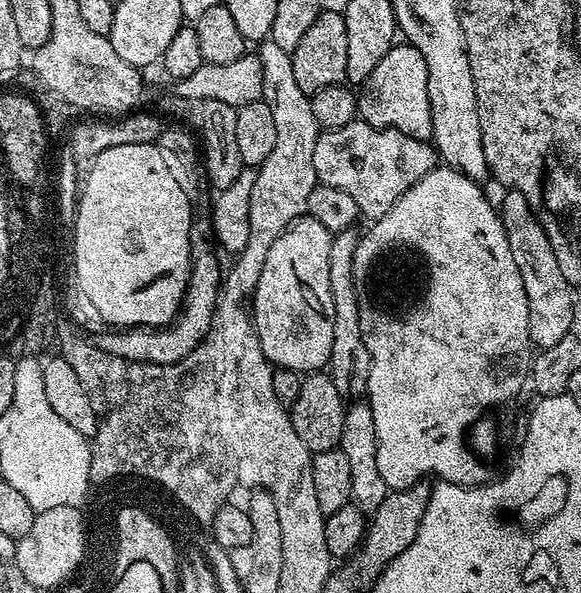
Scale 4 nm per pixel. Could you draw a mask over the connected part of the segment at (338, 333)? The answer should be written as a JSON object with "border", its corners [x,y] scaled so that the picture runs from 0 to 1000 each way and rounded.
{"border":[[[614,383],[594,384],[592,390],[570,396],[565,422],[565,476],[571,482],[571,516],[575,518],[571,597],[565,629],[578,656],[594,671],[628,669],[637,636],[637,599],[630,582],[630,562],[620,556],[620,516],[609,474],[609,437],[618,403],[620,391]]]}

